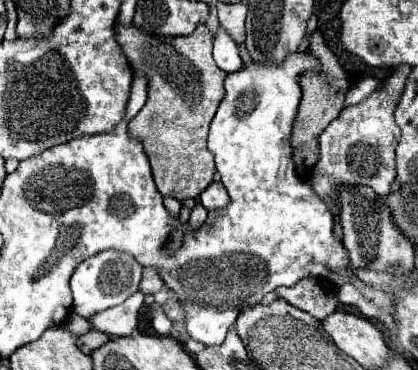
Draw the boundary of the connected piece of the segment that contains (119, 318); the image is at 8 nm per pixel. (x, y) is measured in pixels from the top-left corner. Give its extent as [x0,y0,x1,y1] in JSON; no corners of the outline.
[89,292,145,336]

